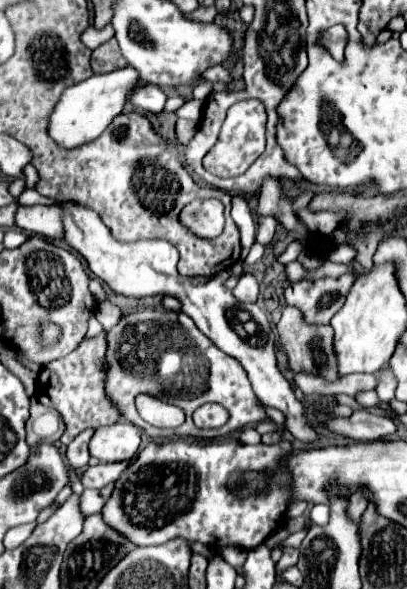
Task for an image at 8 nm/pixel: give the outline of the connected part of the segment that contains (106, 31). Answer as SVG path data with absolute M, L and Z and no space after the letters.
M108 23L108 25L102 27L102 29L90 25L90 27L82 33L82 43L84 43L88 49L96 49L96 47L102 45L104 41L108 41L112 35L114 35L114 27L112 27L112 23Z

